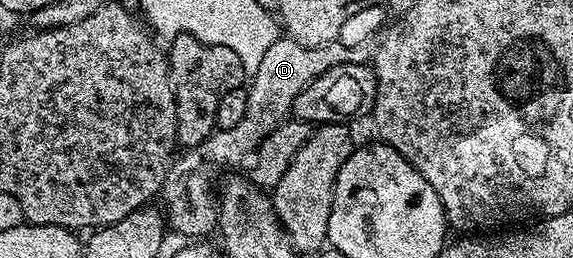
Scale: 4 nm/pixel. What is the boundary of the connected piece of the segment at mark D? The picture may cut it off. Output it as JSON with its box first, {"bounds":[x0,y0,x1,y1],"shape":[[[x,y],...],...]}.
{"bounds":[161,36,375,240],"shape":[[[286,36],[276,38],[274,44],[269,47],[269,52],[265,52],[265,57],[261,60],[257,72],[250,75],[249,85],[246,87],[245,120],[241,120],[241,124],[237,124],[237,128],[229,128],[228,130],[216,129],[215,133],[206,142],[202,143],[201,150],[204,150],[204,159],[198,154],[200,152],[198,149],[191,148],[184,153],[187,154],[184,158],[176,157],[172,161],[171,169],[167,172],[167,179],[163,181],[163,189],[161,191],[161,199],[163,198],[164,204],[167,205],[165,218],[169,223],[170,229],[172,226],[177,233],[184,234],[187,237],[184,239],[187,240],[203,240],[206,239],[203,238],[206,234],[214,235],[219,224],[219,207],[216,195],[213,193],[213,186],[211,190],[211,174],[207,171],[207,162],[212,162],[215,166],[239,166],[244,161],[244,165],[254,155],[255,149],[291,114],[291,106],[297,100],[297,96],[301,96],[303,89],[318,74],[329,72],[329,68],[333,68],[337,64],[345,64],[346,62],[370,63],[374,55],[375,46],[370,41],[351,47],[346,47],[345,44],[338,40],[331,42],[327,46],[303,46]]]}

